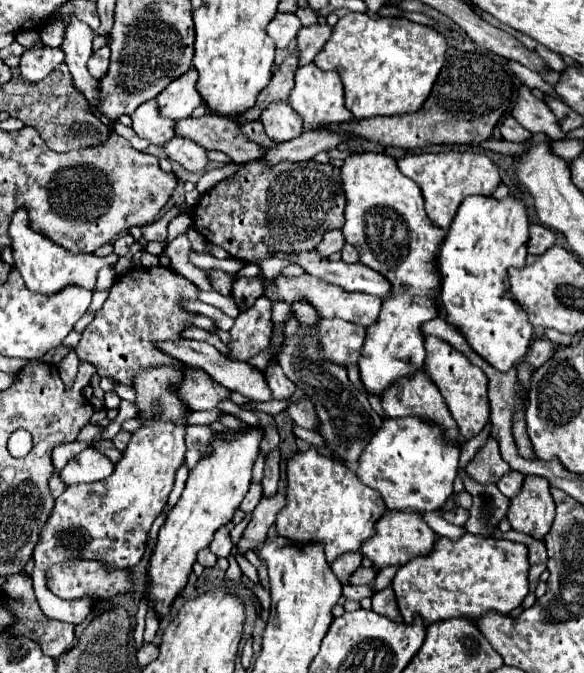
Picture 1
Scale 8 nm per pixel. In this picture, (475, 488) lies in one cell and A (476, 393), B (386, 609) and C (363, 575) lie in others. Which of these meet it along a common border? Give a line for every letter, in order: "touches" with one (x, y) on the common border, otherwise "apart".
A: apart
B: apart
C: apart

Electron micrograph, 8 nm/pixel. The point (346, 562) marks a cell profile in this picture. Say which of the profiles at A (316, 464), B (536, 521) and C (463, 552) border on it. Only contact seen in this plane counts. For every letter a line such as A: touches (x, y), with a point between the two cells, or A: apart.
A: touches (344, 554)
B: apart
C: apart

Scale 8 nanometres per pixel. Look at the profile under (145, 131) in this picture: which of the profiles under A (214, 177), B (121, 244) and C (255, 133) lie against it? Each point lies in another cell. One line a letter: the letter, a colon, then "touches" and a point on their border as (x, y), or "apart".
A: apart
B: apart
C: apart

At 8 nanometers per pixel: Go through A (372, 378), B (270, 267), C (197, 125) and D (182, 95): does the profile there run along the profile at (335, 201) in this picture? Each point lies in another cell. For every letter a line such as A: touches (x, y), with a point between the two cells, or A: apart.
A: touches (345, 198)
B: touches (263, 259)
C: touches (251, 160)
D: apart

